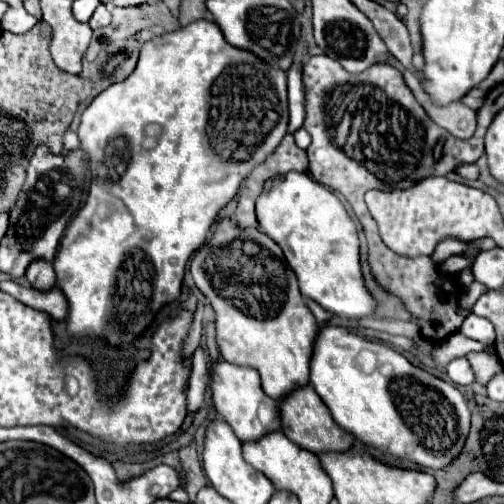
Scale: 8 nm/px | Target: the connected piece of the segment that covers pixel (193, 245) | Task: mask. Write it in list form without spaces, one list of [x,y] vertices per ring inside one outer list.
[[[196,20],[186,28],[172,32],[170,36],[152,38],[140,50],[140,60],[136,70],[124,82],[116,82],[108,90],[100,92],[92,104],[82,112],[78,138],[80,150],[86,154],[92,172],[92,184],[84,206],[78,210],[74,220],[68,224],[64,238],[60,242],[60,250],[54,258],[54,272],[56,272],[56,286],[62,290],[68,302],[68,316],[66,316],[66,330],[70,336],[90,336],[106,340],[112,348],[130,348],[154,322],[156,314],[162,306],[174,302],[180,296],[184,268],[194,250],[198,250],[206,234],[216,220],[220,208],[224,208],[238,192],[240,182],[260,164],[264,158],[280,144],[288,128],[288,102],[286,102],[286,74],[282,70],[272,70],[272,66],[264,66],[258,58],[244,50],[236,50],[224,42],[220,28],[208,20]]]

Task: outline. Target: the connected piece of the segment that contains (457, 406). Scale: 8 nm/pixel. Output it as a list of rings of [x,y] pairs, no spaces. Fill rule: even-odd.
[[[322,326],[318,330],[312,348],[310,382],[344,430],[382,452],[436,470],[448,466],[466,442],[470,412],[456,386],[412,366],[392,348],[380,342],[368,342],[342,326]],[[362,350],[370,350],[376,356],[376,368],[372,372],[356,362]],[[402,392],[404,398],[392,398]]]

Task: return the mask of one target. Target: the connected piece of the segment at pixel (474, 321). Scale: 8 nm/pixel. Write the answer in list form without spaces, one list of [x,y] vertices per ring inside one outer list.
[[[468,316],[464,320],[462,334],[472,338],[472,340],[478,340],[478,342],[482,342],[486,346],[492,346],[494,340],[496,340],[496,332],[494,332],[492,322],[486,320],[486,318],[478,318],[478,316]]]

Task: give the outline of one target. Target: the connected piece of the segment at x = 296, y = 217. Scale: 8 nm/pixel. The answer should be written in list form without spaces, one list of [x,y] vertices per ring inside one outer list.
[[[288,172],[282,176],[272,176],[264,182],[262,192],[256,198],[256,220],[260,230],[268,234],[272,240],[276,240],[278,246],[284,250],[284,256],[300,282],[300,292],[306,298],[312,298],[322,308],[346,318],[366,318],[374,314],[376,302],[364,288],[364,278],[360,272],[360,242],[356,226],[352,218],[346,214],[342,202],[328,188],[314,182],[305,172]]]

